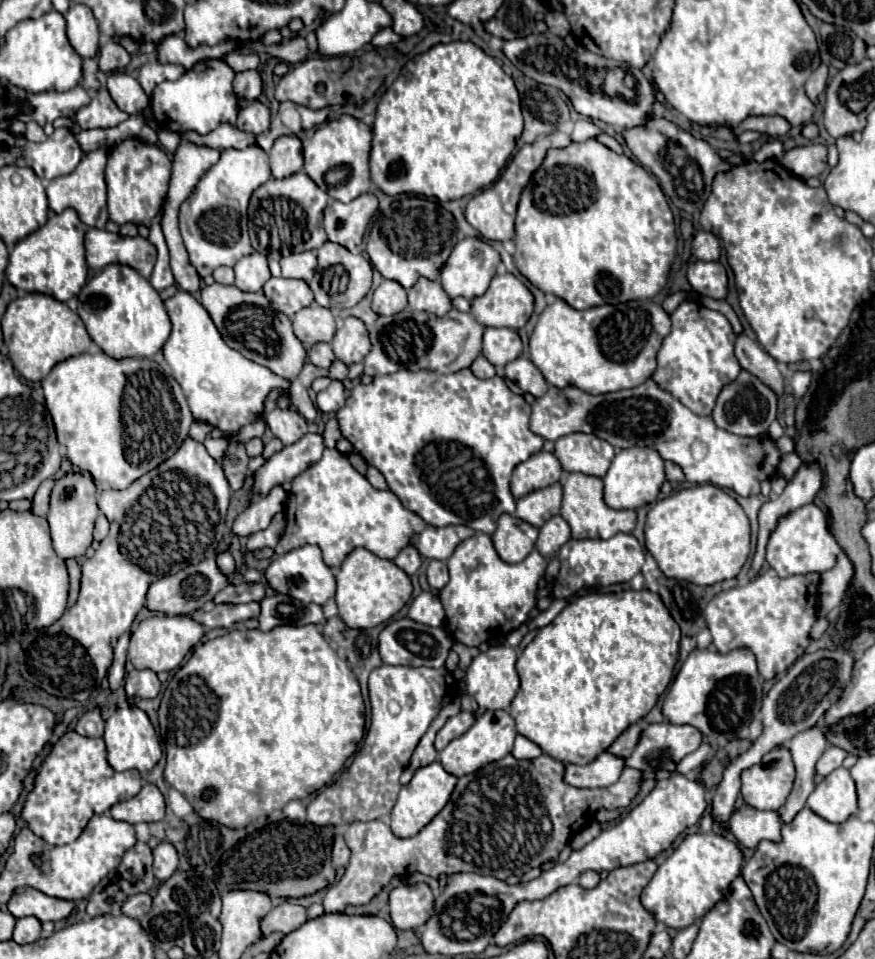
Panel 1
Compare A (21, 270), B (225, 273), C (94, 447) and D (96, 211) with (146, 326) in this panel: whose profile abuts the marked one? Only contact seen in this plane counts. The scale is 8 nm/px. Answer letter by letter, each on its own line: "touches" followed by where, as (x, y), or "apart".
A: touches (83, 286)
B: apart
C: touches (124, 357)
D: apart

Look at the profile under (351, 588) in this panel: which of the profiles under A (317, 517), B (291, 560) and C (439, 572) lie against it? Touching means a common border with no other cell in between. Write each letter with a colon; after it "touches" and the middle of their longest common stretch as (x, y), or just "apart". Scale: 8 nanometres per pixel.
A: touches (365, 549)
B: touches (335, 586)
C: apart

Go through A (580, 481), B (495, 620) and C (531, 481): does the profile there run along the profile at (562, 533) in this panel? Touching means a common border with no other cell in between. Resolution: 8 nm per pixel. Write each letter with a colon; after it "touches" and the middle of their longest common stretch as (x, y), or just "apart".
A: touches (567, 523)
B: touches (541, 553)
C: apart

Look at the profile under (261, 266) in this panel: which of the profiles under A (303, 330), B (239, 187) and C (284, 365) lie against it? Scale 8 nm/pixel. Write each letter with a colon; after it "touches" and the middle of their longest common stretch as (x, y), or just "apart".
A: apart
B: touches (244, 256)
C: touches (247, 291)

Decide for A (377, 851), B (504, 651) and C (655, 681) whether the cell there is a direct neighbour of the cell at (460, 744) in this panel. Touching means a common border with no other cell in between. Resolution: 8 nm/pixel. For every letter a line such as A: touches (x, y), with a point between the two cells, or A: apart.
A: touches (484, 765)
B: touches (491, 710)
C: touches (513, 721)

